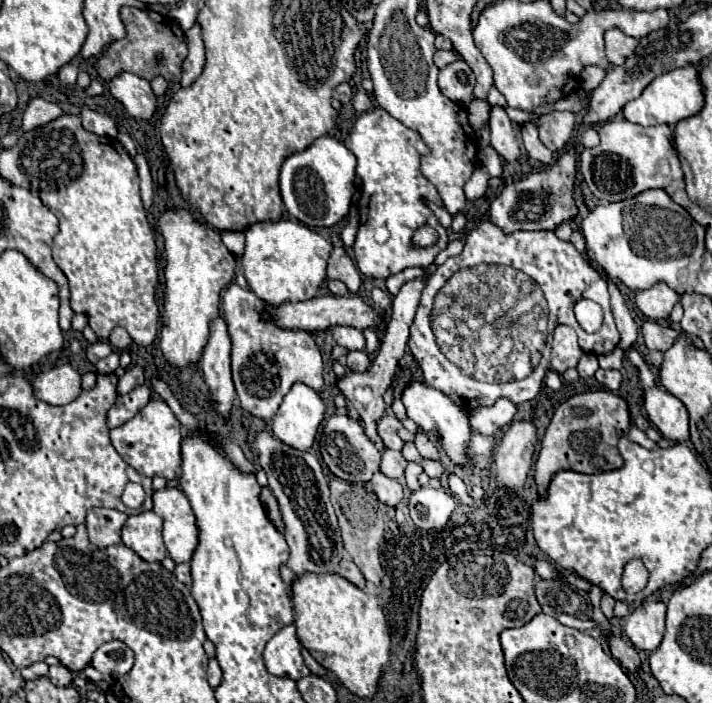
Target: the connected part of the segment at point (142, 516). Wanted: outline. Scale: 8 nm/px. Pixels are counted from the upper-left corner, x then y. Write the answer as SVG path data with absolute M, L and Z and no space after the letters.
M154 511L130 515L122 529L122 543L144 561L160 563L168 551L162 543L162 517Z

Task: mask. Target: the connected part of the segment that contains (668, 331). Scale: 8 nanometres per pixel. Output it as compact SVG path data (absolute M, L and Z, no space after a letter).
M648 319L648 321L642 323L642 335L644 335L644 341L646 341L648 349L666 351L676 341L678 331L674 327L664 327L658 321Z

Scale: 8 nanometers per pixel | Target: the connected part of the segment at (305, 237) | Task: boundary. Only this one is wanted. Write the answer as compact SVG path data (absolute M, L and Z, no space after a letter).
M290 219L262 221L246 229L246 249L242 255L248 287L264 301L282 305L284 301L308 301L316 297L324 277L332 243L302 223Z

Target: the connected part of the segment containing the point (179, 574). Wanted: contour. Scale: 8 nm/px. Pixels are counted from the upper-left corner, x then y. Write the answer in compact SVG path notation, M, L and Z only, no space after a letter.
M180 563L180 565L176 565L176 571L174 571L174 575L176 575L176 579L178 581L182 581L184 585L192 585L192 575L190 575L190 563Z

